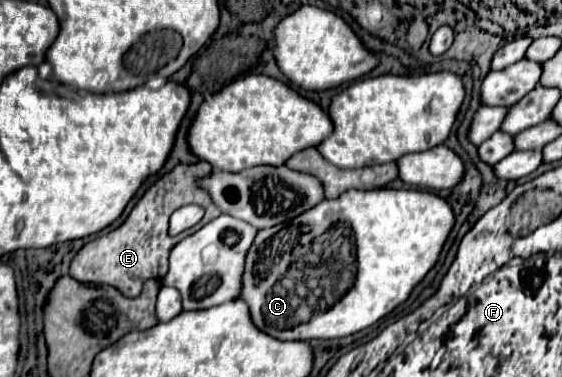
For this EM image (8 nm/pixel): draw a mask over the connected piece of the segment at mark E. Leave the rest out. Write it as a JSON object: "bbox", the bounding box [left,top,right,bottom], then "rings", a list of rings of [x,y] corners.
{"bbox":[70,161,220,297],"rings":[[[198,161],[194,165],[176,165],[170,173],[154,181],[146,189],[146,193],[138,199],[138,203],[128,213],[126,221],[118,229],[106,235],[100,235],[98,239],[92,239],[86,245],[82,245],[82,249],[74,255],[70,263],[70,277],[74,277],[80,283],[112,285],[126,297],[136,297],[146,279],[150,277],[162,279],[166,275],[166,261],[168,261],[170,245],[174,245],[176,241],[168,235],[168,219],[172,211],[176,211],[178,205],[194,203],[194,205],[202,205],[206,213],[200,223],[208,223],[220,215],[218,207],[212,205],[210,197],[206,197],[206,193],[202,193],[194,185],[194,181],[210,173],[210,169],[212,167],[206,165],[204,161]]]}

